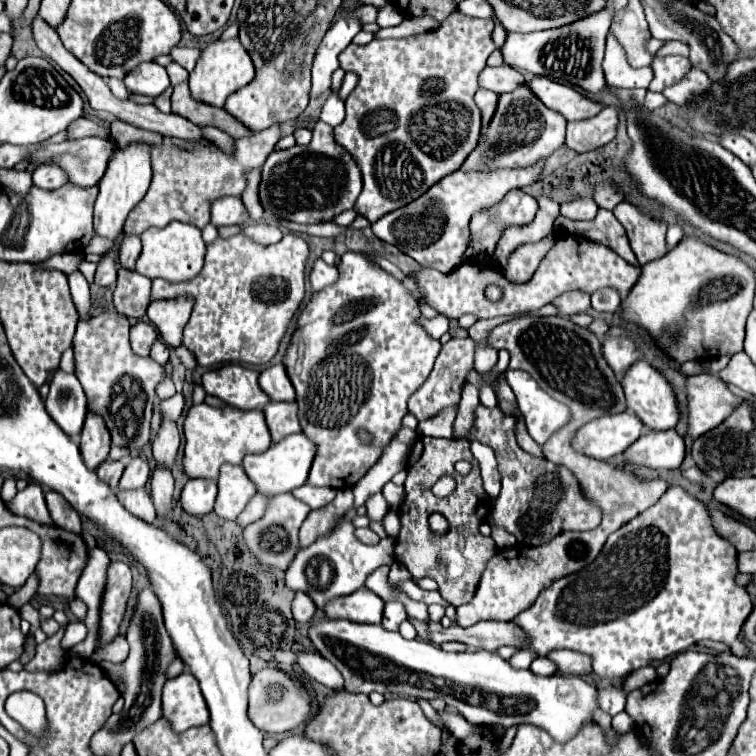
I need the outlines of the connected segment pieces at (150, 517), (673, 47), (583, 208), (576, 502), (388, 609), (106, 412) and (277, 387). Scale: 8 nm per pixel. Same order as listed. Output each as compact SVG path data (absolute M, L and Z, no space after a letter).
M145 488L127 490L127 492L121 490L121 492L117 492L117 498L123 504L123 508L127 508L127 512L131 512L133 516L139 516L141 520L147 520L147 522L155 520L153 500Z
M667 42L659 52L659 56L667 56L667 54L677 54L677 56L687 56L689 48L683 42Z
M575 200L575 202L565 202L563 206L561 206L561 214L563 216L567 216L567 218L571 218L571 220L593 220L595 218L595 214L597 214L597 210L599 210L599 206L593 202L593 200Z
M479 406L475 414L477 418L473 422L469 438L473 434L479 442L493 448L503 478L501 494L497 496L495 506L491 510L491 518L495 520L497 526L511 532L521 546L539 546L555 538L559 532L565 530L583 532L593 530L599 524L601 520L599 508L591 506L583 498L575 476L567 468L557 466L543 458L535 458L521 450L521 446L515 440L513 416L503 414L497 406L495 408Z
M387 602L381 624L383 624L387 630L395 630L395 632L397 632L397 630L399 630L399 624L401 624L403 620L407 620L407 612L405 612L403 604L399 604L399 602Z
M117 312L99 314L87 322L79 320L77 332L73 338L73 348L75 348L75 376L83 384L83 390L87 396L87 410L95 412L103 418L103 422L107 424L107 430L111 434L113 446L141 450L151 440L151 414L153 414L153 402L157 398L155 386L163 380L161 364L157 364L151 356L143 358L131 350L131 346L129 346L129 320Z
M275 364L267 370L263 370L259 376L259 386L275 402L295 400L295 388L293 388L287 372L283 370L283 364Z

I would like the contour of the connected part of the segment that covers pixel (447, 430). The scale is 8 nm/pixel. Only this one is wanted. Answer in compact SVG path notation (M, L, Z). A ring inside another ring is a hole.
M457 408L443 410L439 416L433 416L431 420L419 422L419 434L423 436L441 436L441 438L453 438L453 420L455 420Z

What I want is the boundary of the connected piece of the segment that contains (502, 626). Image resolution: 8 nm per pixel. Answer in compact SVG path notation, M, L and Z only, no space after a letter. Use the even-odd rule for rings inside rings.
M429 622L429 642L437 646L443 642L463 642L471 650L495 652L501 646L519 644L519 628L511 622L479 622L471 628L443 628L439 622Z

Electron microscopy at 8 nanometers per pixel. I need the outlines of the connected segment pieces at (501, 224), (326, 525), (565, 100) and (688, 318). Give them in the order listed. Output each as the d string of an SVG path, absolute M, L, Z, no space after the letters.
M513 188L499 204L495 204L495 208L477 212L477 216L471 218L471 244L461 262L475 260L475 256L493 256L503 228L531 224L535 214L537 200L523 190Z
M351 488L337 490L337 496L333 502L329 502L323 508L311 510L307 520L303 522L303 528L299 528L299 542L301 548L307 548L313 544L321 534L327 534L335 522L354 504L354 496Z
M535 76L533 80L527 82L527 86L531 86L531 92L535 92L535 96L547 108L559 112L565 120L585 120L595 116L595 112L603 108L601 104L581 96L571 86L553 82L547 76Z
M683 238L673 250L641 266L635 288L621 302L621 318L647 330L675 362L709 360L743 350L745 320L753 308L755 272L697 238Z

